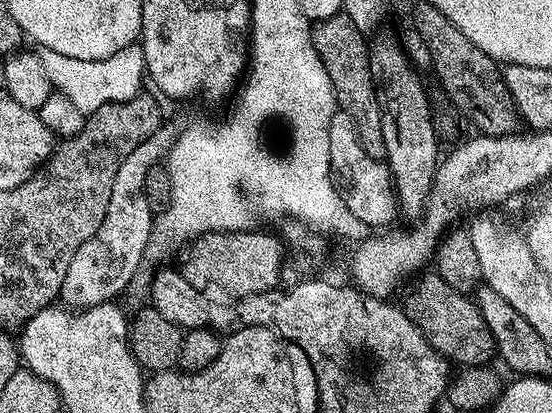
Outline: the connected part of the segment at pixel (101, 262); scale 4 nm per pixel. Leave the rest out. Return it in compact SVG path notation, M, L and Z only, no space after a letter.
M170 120L163 121L158 130L120 164L116 180L112 180L112 196L108 196L108 212L104 212L100 228L76 248L76 256L72 256L72 264L68 264L60 295L67 307L98 306L101 302L117 299L117 294L124 293L126 285L133 280L146 254L146 245L151 245L155 220L148 196L142 192L144 180L151 168L165 159L179 133L180 126Z

